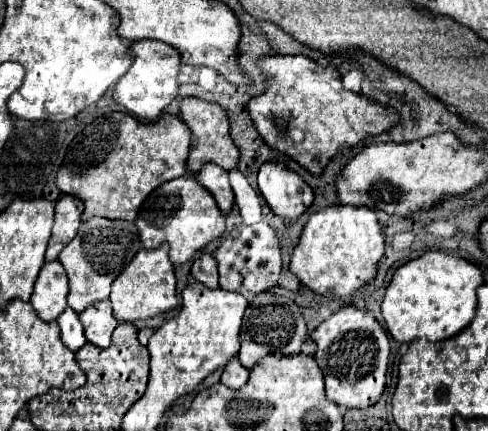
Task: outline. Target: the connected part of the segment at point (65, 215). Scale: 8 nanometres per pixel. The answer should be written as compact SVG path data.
M61 195L55 205L55 225L53 235L49 239L47 247L47 259L57 259L61 249L75 237L79 225L81 225L81 213L83 213L83 201L73 195Z

